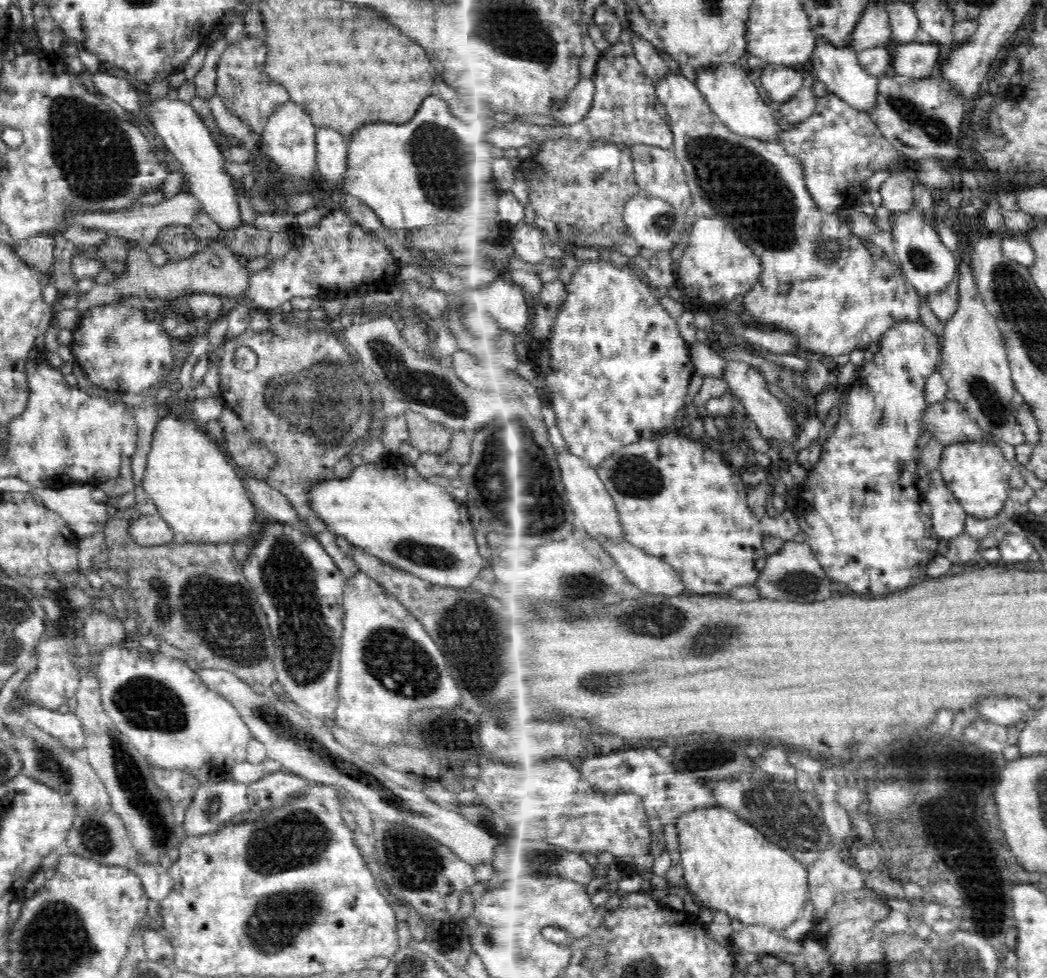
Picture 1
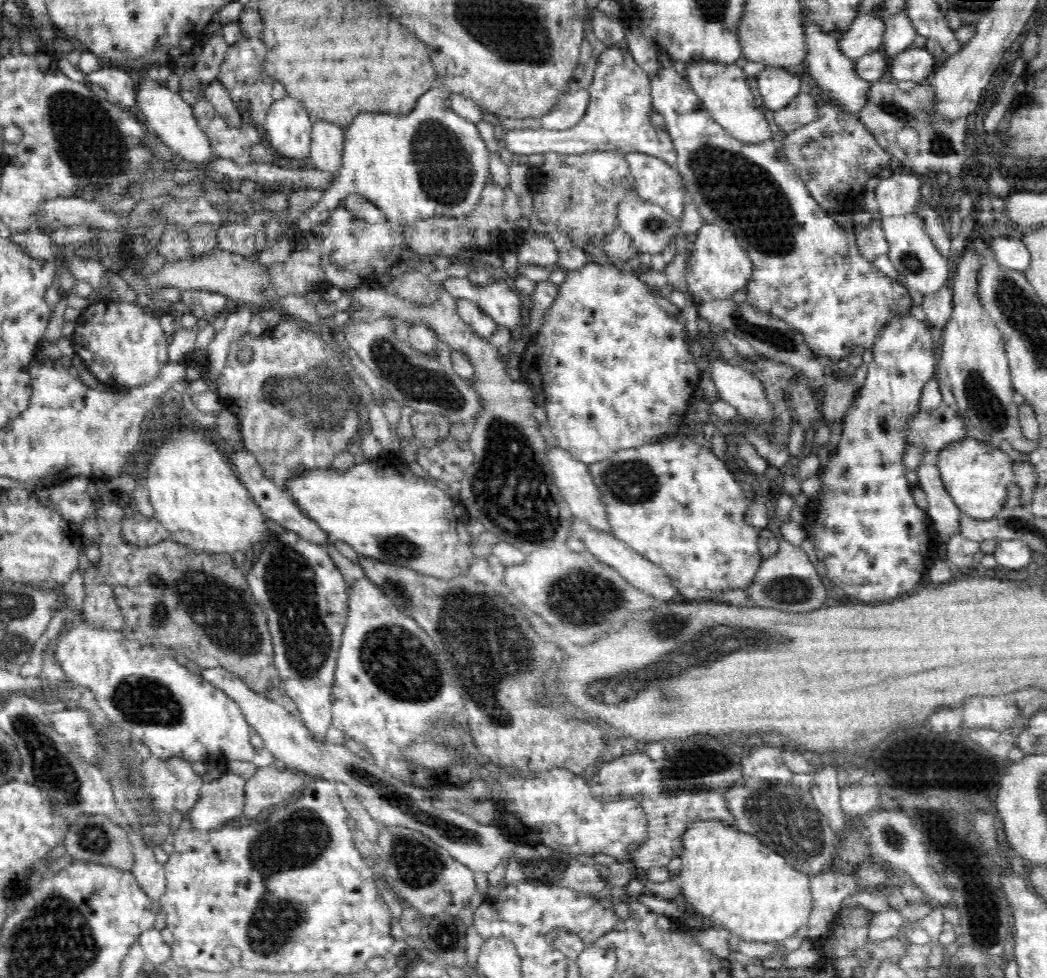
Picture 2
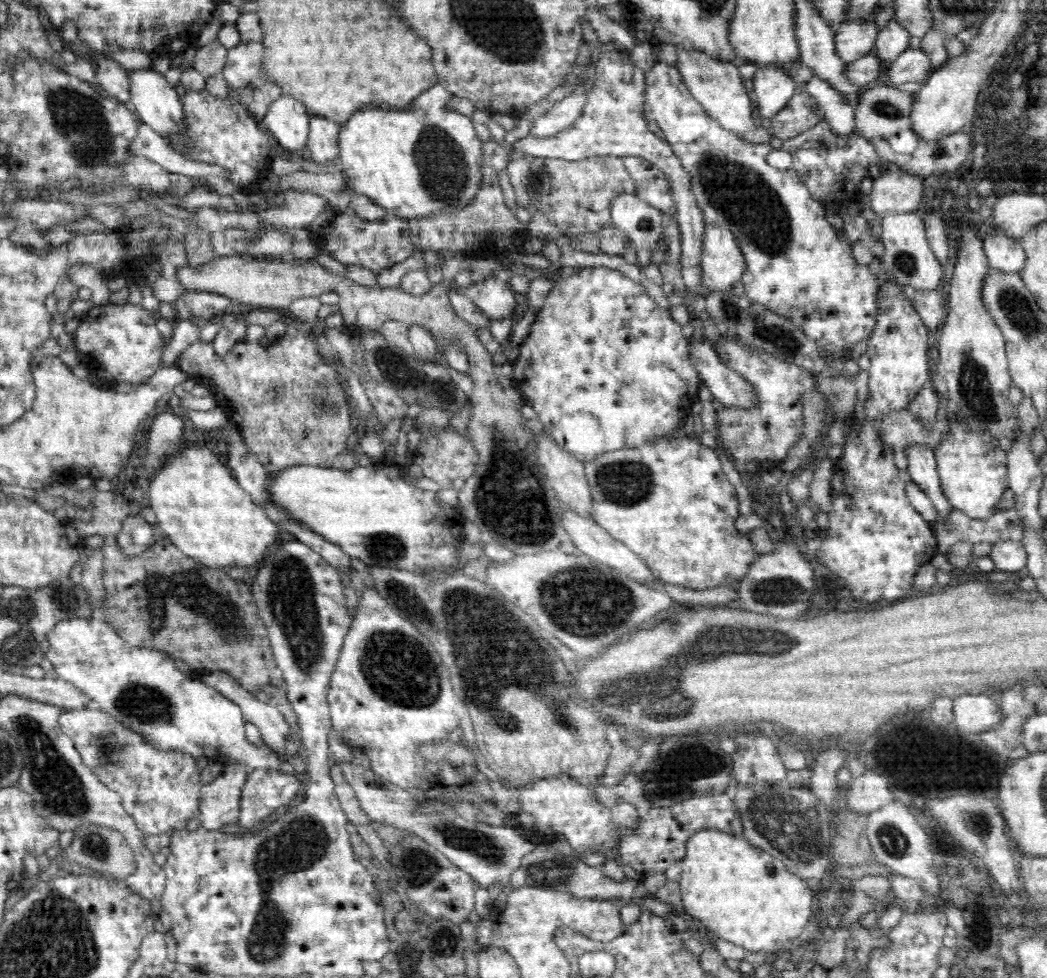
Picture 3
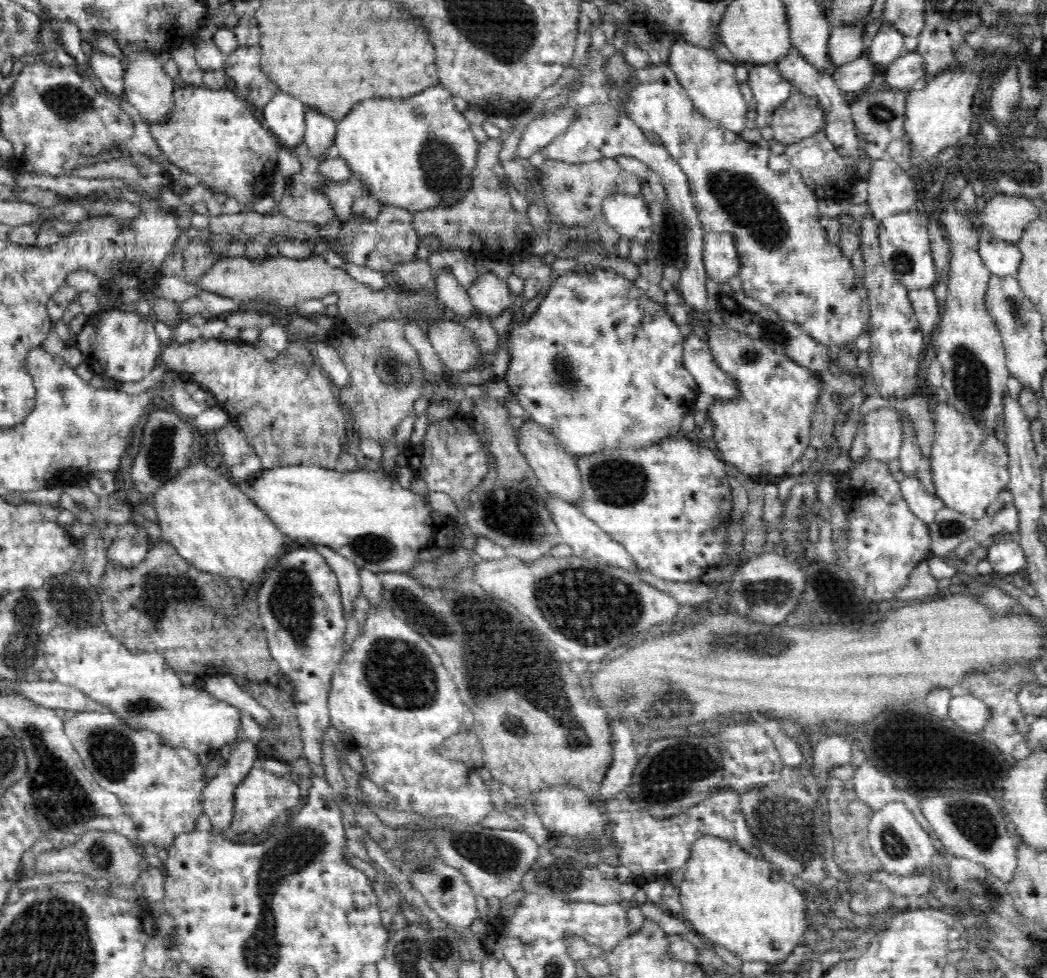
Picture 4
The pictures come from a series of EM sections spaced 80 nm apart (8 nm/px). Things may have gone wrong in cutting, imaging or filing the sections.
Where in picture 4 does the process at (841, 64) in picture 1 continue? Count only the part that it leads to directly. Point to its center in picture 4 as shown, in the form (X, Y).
(810, 32)

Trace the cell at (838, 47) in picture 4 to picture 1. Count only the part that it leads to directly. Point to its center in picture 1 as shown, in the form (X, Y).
(873, 31)

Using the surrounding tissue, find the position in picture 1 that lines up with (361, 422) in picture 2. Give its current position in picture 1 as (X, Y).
(361, 426)

